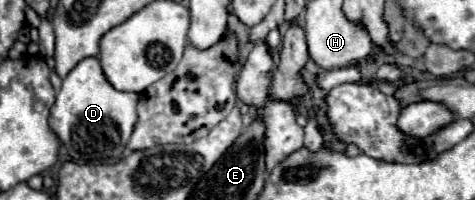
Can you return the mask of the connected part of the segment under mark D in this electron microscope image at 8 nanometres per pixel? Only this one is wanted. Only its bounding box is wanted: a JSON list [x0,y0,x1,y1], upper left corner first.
[49,58,137,164]

